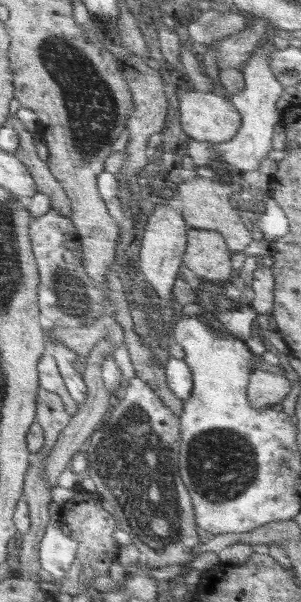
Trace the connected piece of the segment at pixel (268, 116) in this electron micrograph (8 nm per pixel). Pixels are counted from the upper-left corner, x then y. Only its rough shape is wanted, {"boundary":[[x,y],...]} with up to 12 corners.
{"boundary":[[270,43],[241,72],[229,99],[242,125],[213,145],[226,164],[257,170],[273,150],[284,87],[274,79]]}

